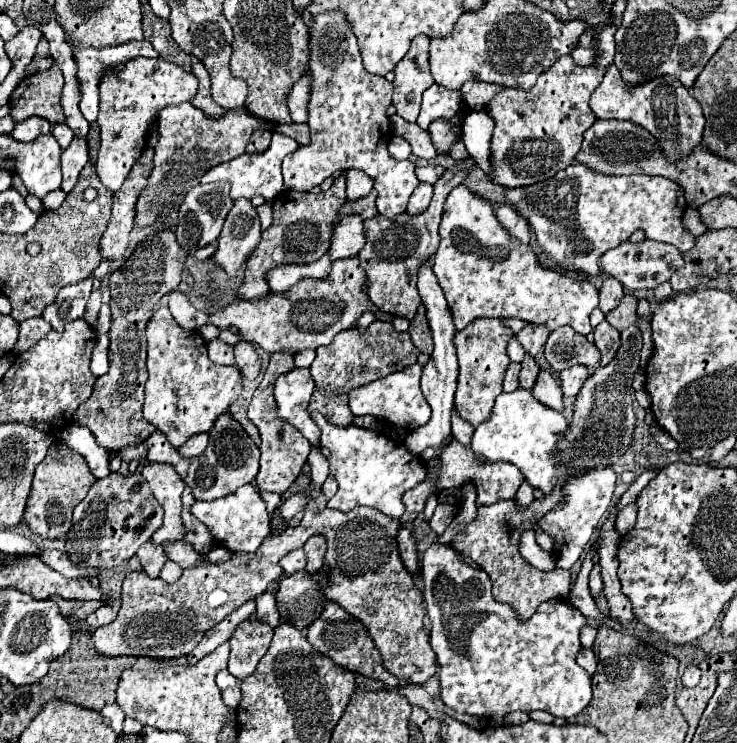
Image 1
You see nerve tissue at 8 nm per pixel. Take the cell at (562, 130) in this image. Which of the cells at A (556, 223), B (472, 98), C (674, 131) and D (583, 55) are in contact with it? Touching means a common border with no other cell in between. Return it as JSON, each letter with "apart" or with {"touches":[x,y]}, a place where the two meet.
{"A":{"touches":[542,180]},"B":{"touches":[492,98]},"C":{"touches":[591,95]},"D":{"touches":[577,64]}}

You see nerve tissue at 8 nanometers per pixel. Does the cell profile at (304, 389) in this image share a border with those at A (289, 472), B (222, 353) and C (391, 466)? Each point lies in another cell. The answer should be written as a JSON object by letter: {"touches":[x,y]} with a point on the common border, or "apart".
{"A":{"touches":[281,418]},"B":"apart","C":{"touches":[317,426]}}

